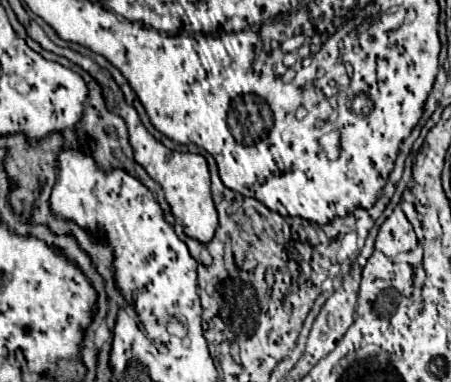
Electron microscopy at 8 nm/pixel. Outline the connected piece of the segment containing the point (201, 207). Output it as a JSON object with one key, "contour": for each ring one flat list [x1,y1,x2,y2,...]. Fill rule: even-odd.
{"contour":[[124,103,124,107,120,109,122,117,126,119,128,125,128,133,130,133,130,145,134,149,134,159,148,171,148,175,158,181,164,189,166,201,172,207,174,217,182,223,184,233,190,239,196,239,200,243,210,243,210,239,214,237,214,231,218,227,218,213,210,195,210,173,208,173,208,163,202,155,198,153,178,153,178,151,170,151,166,149,160,141,156,141,140,123,136,109,128,107]]}

